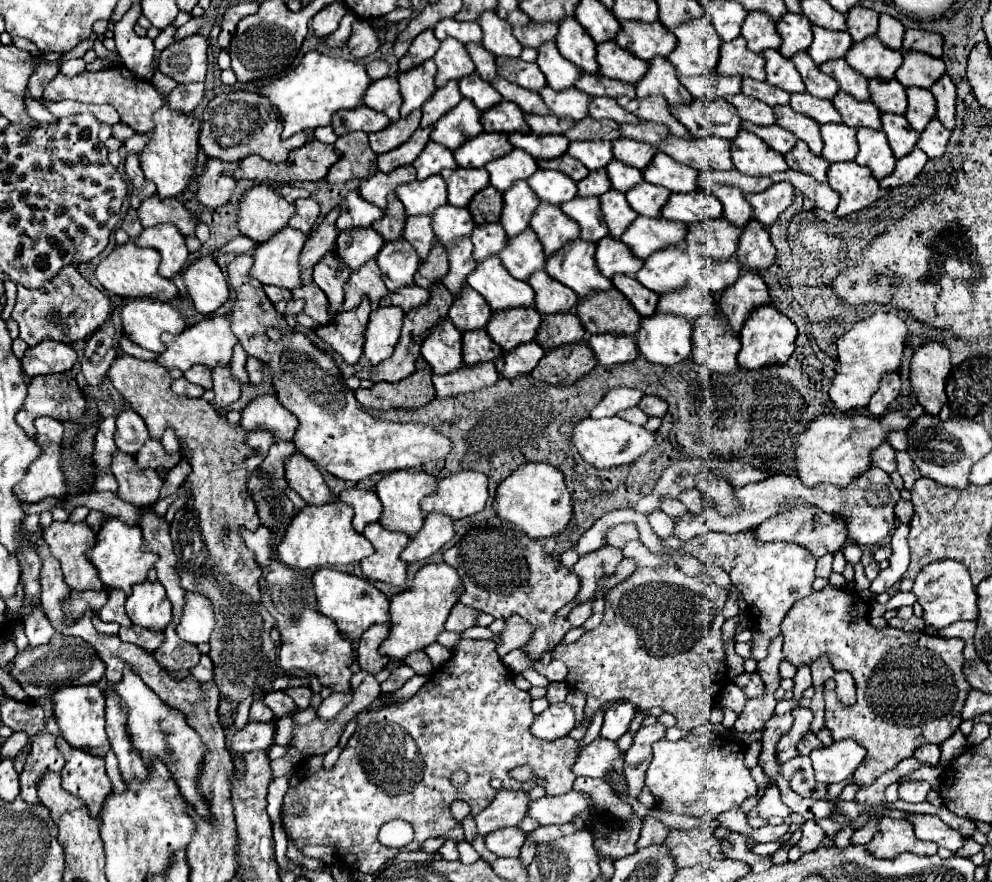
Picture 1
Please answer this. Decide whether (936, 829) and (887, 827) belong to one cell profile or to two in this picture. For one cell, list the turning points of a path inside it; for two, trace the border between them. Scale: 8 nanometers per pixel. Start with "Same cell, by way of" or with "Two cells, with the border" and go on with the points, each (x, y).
Two cells, with the border (906, 819), (909, 820), (909, 823), (912, 823), (912, 828), (917, 839), (936, 843), (939, 847)

